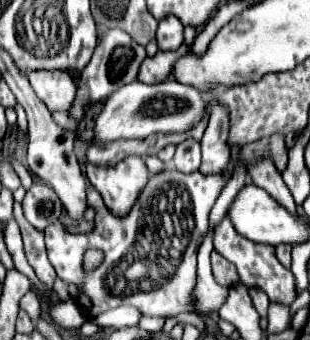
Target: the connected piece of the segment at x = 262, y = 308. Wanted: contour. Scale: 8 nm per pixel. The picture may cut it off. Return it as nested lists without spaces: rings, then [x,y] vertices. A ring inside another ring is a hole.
[[[249,288],[249,296],[251,296],[257,312],[265,318],[267,316],[267,306],[269,306],[269,298],[265,296],[265,292],[261,292],[259,288]]]

